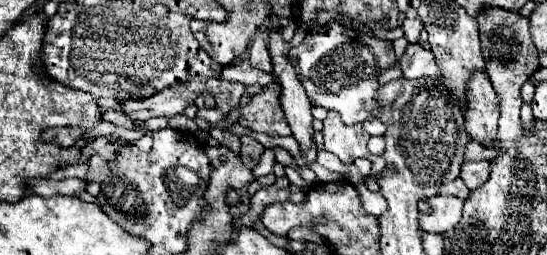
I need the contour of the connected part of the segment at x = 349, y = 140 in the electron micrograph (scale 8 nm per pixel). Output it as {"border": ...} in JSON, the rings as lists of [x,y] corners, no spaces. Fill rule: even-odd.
{"border":[[[329,112],[325,118],[323,136],[325,136],[325,150],[337,154],[345,164],[353,162],[355,158],[364,157],[372,162],[372,174],[381,172],[385,168],[384,158],[380,155],[372,155],[367,150],[367,142],[371,136],[365,132],[361,124],[345,126],[339,114]]]}

